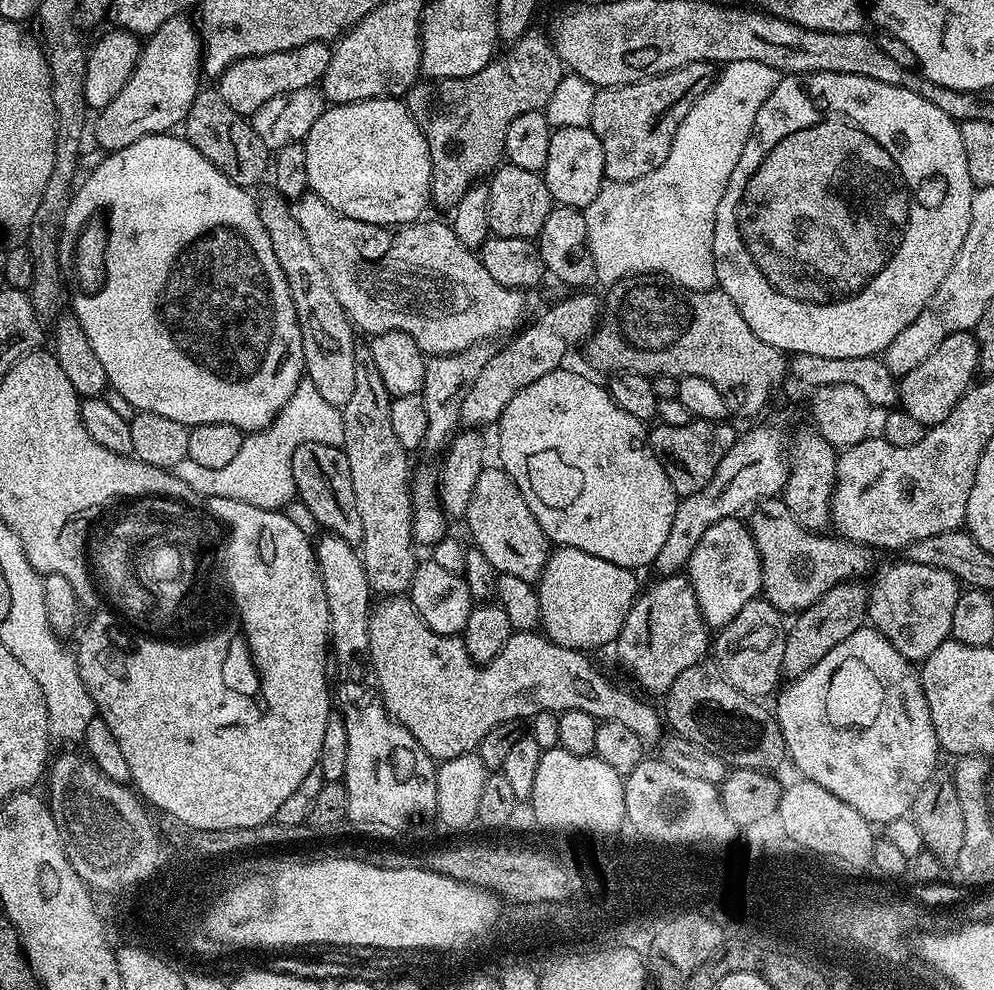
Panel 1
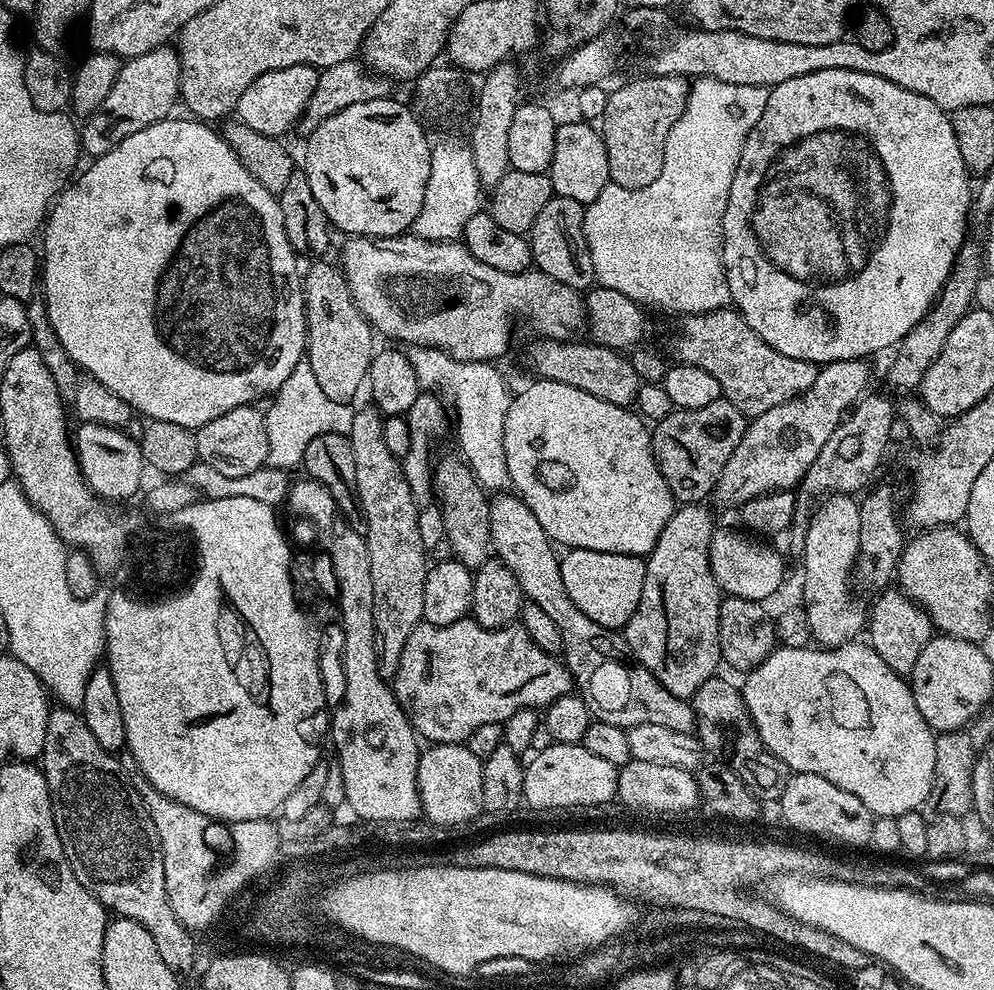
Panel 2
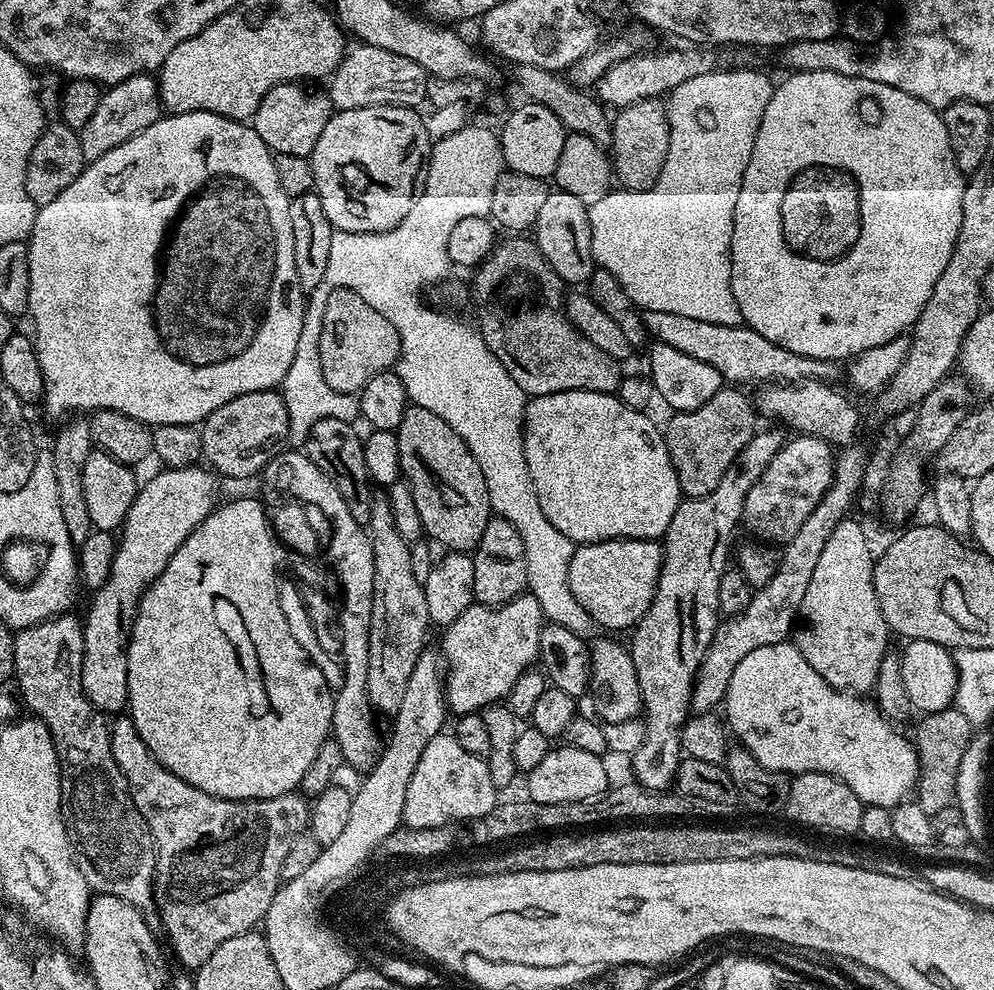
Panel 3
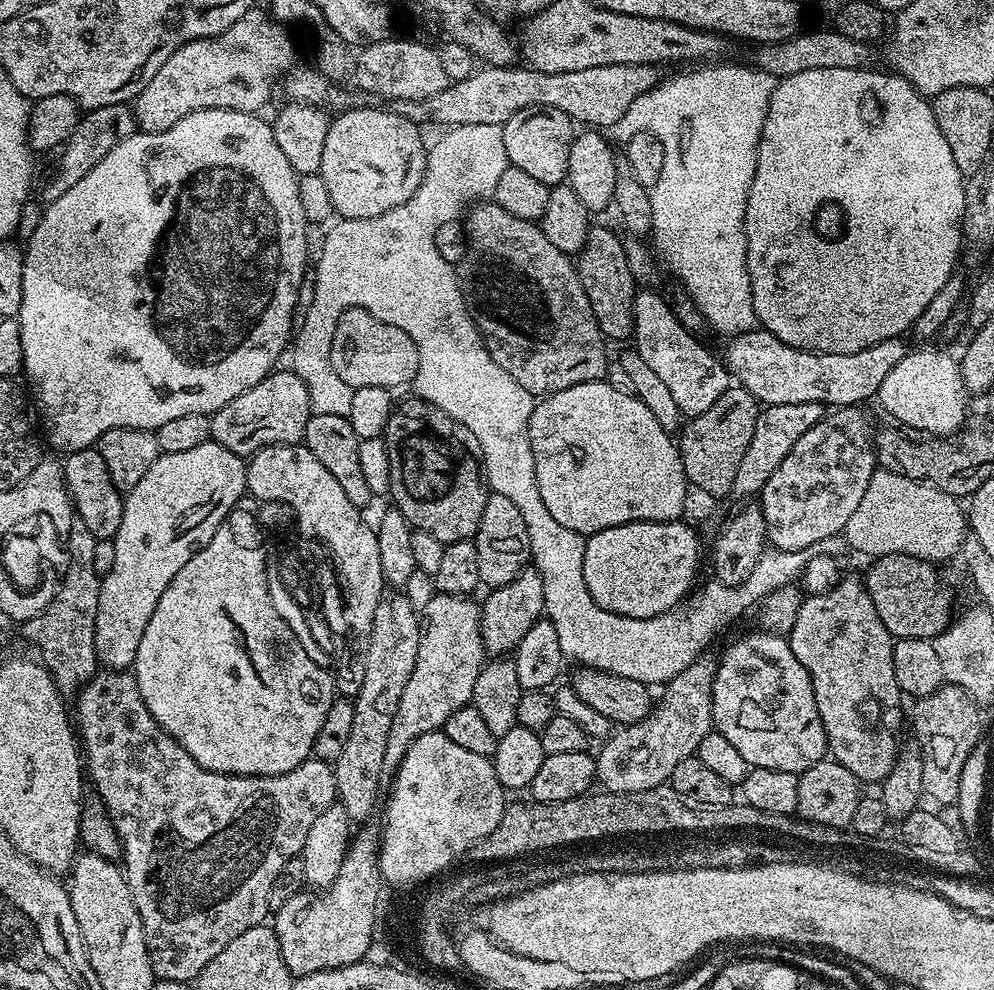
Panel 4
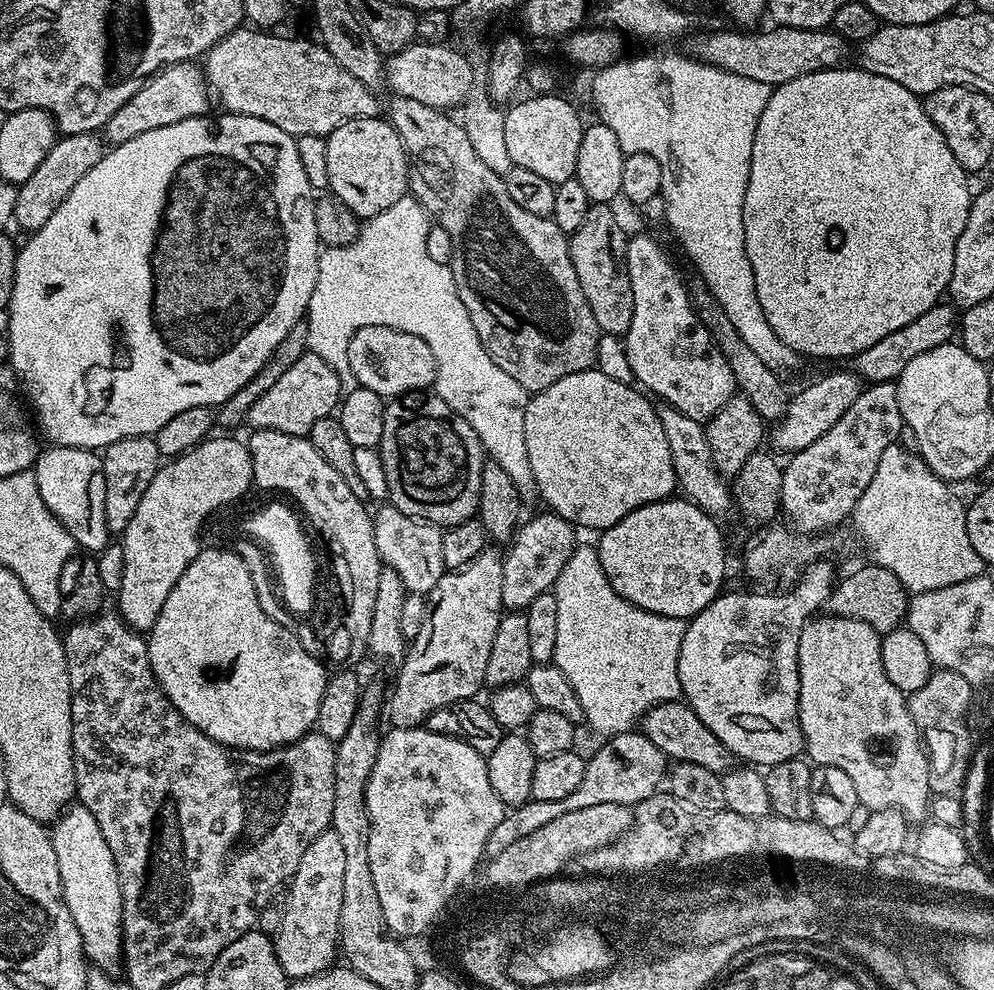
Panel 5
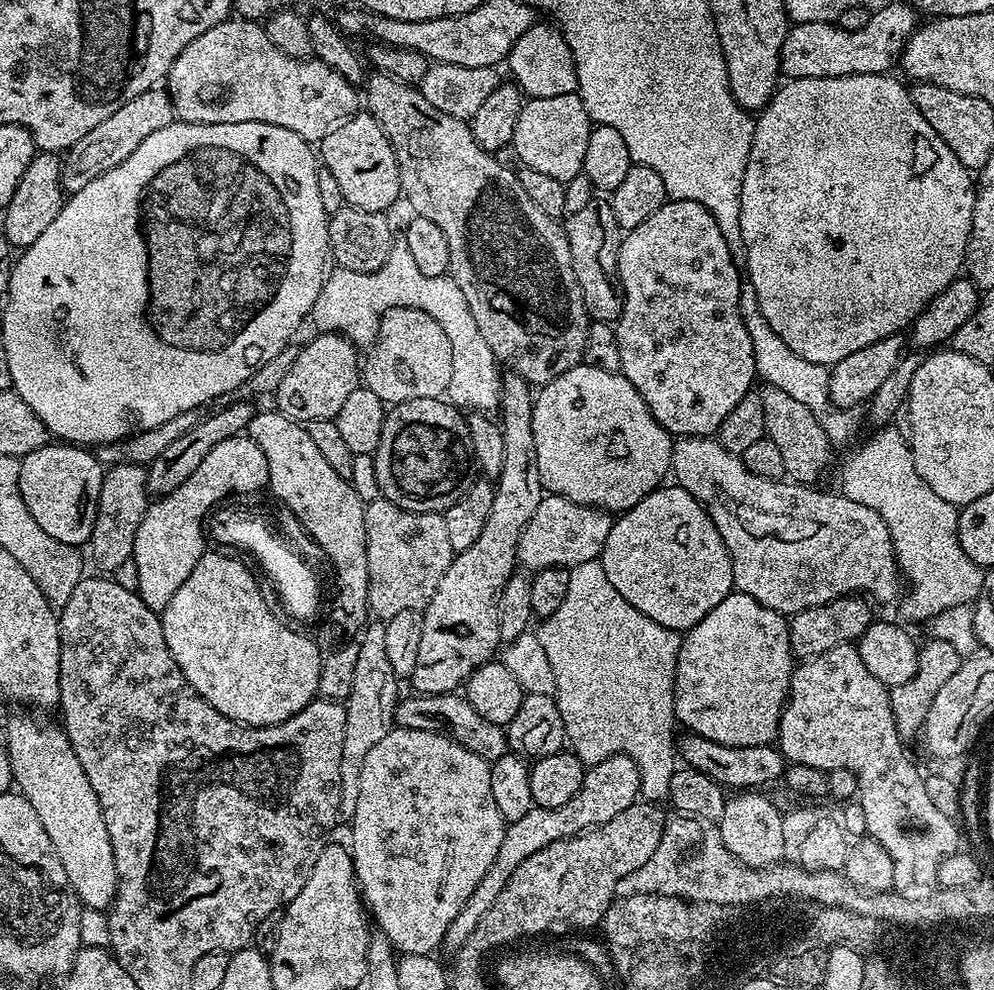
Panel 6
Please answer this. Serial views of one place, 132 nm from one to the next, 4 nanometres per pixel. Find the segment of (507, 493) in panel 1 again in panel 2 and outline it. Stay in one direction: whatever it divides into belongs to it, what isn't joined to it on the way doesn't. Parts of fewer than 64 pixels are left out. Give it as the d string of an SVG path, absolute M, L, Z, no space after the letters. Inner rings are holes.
M508 494L493 495L488 505L492 552L495 559L501 560L514 574L514 578L518 578L518 586L522 586L525 601L542 606L542 611L554 621L554 626L558 626L562 634L564 665L572 675L575 691L584 699L593 717L625 730L642 726L642 722L651 722L657 726L666 726L666 730L695 733L696 715L691 703L683 696L670 694L670 690L666 690L666 686L662 686L662 682L658 682L658 678L654 678L654 674L650 674L650 670L646 670L646 666L638 662L626 638L617 629L598 626L598 622L582 614L582 610L578 610L578 606L570 602L570 594L566 594L566 586L562 583L560 556L555 552L557 549L554 547L554 541L546 534L546 530L542 530L538 518L534 518L534 510L530 510L524 500L515 494L504 495Z

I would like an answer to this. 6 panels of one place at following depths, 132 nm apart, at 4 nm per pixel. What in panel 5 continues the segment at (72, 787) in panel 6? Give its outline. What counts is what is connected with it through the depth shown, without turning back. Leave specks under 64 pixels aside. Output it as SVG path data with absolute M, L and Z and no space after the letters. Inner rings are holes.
M72 806L67 809L61 815L58 823L55 823L50 830L52 837L52 845L54 846L54 854L60 856L60 877L62 878L62 886L64 887L64 900L68 903L68 909L70 910L70 918L76 920L78 926L78 934L82 934L84 939L84 954L88 957L99 969L112 970L118 961L123 957L124 954L124 899L122 898L122 886L116 874L116 863L114 862L114 854L109 850L108 843L106 842L106 834L100 832L98 826L98 818L94 818L90 814L90 810L83 806Z

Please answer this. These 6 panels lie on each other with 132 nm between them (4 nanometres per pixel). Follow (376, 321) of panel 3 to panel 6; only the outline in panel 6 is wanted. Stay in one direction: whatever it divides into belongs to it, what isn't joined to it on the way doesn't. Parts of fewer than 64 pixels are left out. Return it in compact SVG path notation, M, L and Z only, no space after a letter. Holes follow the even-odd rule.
M391 308L381 316L376 341L367 349L368 360L362 364L362 380L378 398L382 398L385 405L401 404L414 398L440 398L445 395L450 386L452 373L452 347L450 338L446 338L446 330L430 314L417 308Z

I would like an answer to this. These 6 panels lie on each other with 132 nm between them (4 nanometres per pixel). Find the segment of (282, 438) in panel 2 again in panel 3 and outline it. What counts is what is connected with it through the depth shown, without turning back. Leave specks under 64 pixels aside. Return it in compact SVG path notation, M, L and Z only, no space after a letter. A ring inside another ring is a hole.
M320 290L307 297L302 318L302 334L298 334L298 347L294 350L294 362L290 362L290 370L286 370L286 378L282 385L282 395L288 411L288 435L291 443L296 446L303 445L308 439L314 422L322 422L322 418L338 418L352 422L358 416L353 393L330 390L330 386L326 386L326 378L322 378L320 343L322 342L322 318L327 301L327 295Z

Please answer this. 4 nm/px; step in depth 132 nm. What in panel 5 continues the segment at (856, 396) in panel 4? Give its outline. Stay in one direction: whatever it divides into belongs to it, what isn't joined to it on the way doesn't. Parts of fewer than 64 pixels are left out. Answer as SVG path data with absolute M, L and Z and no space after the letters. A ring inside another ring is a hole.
M941 302L930 306L926 314L918 314L914 322L902 326L902 330L894 330L894 334L886 334L879 342L874 342L870 350L862 350L862 354L851 357L850 368L869 385L876 383L896 382L906 366L914 358L934 347L949 343L958 332L958 312L951 303Z

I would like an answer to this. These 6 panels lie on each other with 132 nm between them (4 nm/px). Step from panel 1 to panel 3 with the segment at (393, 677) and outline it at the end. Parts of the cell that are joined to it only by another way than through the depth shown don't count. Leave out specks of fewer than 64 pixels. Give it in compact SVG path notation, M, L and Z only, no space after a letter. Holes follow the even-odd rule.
M531 594L516 596L509 604L488 608L472 603L444 632L442 660L446 665L446 699L456 716L480 712L501 703L518 678L537 663L538 638L545 626L544 611Z

